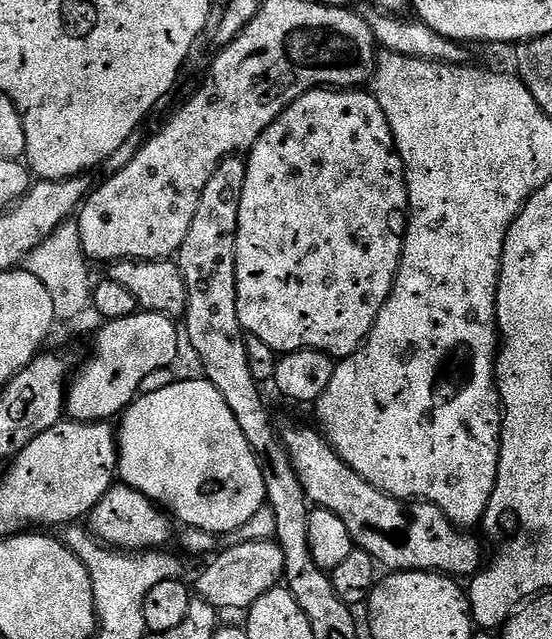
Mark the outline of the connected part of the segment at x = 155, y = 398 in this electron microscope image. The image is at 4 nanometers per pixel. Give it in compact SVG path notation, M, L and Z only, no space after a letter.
M205 378L181 380L179 379L177 382L168 385L168 387L161 388L155 392L139 395L139 400L123 414L122 429L119 427L116 432L118 438L117 475L120 477L121 483L126 484L129 488L134 488L137 492L143 492L149 500L153 500L159 508L169 513L177 523L179 520L182 526L187 529L198 529L213 534L221 534L220 532L237 534L252 518L252 514L259 512L266 504L264 474L260 474L260 466L258 465L256 454L252 450L252 446L248 446L248 438L244 438L244 434L232 414L232 410L228 410L228 402L224 402L220 390L216 390L216 386L212 386L210 381Z

